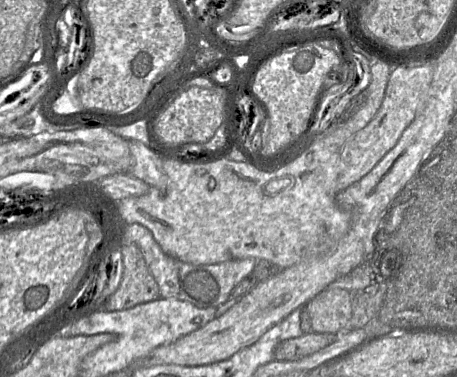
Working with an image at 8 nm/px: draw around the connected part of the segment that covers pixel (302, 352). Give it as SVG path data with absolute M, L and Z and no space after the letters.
M304 333L297 338L281 342L275 349L274 359L278 361L292 361L312 355L333 343L337 333Z

